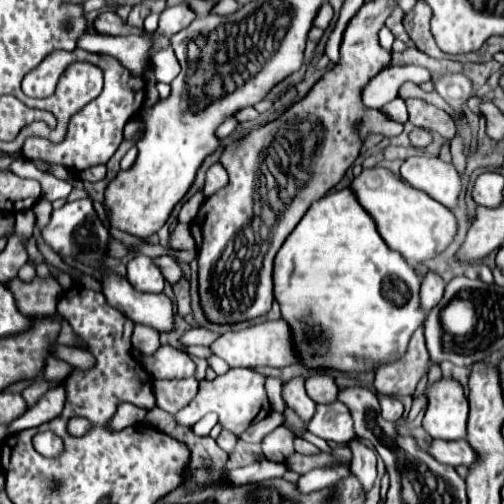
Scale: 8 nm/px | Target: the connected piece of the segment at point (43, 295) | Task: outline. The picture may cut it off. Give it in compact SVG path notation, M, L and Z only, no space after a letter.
M36 276L30 284L14 278L14 282L8 282L8 286L14 290L14 298L18 300L18 306L26 318L48 318L56 312L62 288L54 276L48 276L44 280Z

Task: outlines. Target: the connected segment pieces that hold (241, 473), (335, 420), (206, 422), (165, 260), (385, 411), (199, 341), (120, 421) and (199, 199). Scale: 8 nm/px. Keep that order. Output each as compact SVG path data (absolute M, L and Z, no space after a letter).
M264 458L260 462L250 464L250 466L230 470L230 482L238 482L238 486L242 486L246 482L262 482L262 480L268 480L268 478L282 478L288 470L290 468L284 460L274 462L274 460Z
M332 402L326 406L318 406L314 418L310 420L310 424L306 424L306 428L328 440L328 442L350 442L356 438L354 426L352 426L352 416L346 404L342 402Z
M208 414L208 416L204 416L192 430L194 430L198 436L208 436L210 430L216 426L216 422L218 422L216 414Z
M170 256L154 258L154 264L160 268L162 276L164 276L170 284L174 284L174 282L178 282L178 280L180 280L180 276L182 276L182 268L180 268L180 266L170 258Z
M378 396L380 400L380 408L382 408L382 416L390 422L398 422L402 418L402 412L404 412L404 406L394 398L394 396Z
M190 328L190 330L186 330L186 332L180 336L180 344L184 344L184 346L190 346L190 344L210 346L216 338L218 338L218 334L208 332L208 330L204 330L204 328Z
M122 402L122 404L118 406L118 412L116 412L114 418L112 418L112 428L114 428L114 430L122 430L122 428L126 428L126 426L134 426L134 424L142 422L144 416L146 416L146 410L138 408L138 406L134 406L134 404Z
M198 192L198 194L194 194L184 206L182 206L182 210L180 210L180 216L178 216L178 222L184 222L184 224L190 224L192 220L194 220L194 216L196 216L196 212L198 212L198 208L202 206L202 202L204 202L204 196L202 196L202 192Z

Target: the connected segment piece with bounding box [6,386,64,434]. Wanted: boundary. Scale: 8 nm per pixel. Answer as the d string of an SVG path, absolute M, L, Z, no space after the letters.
M56 386L50 388L32 408L28 408L20 418L12 420L10 424L6 424L8 434L16 434L28 428L36 428L42 426L44 422L50 422L52 418L56 418L62 412L64 406L64 386Z

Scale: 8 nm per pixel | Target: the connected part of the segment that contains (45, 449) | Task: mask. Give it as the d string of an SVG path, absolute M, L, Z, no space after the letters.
M46 430L46 432L40 432L34 436L34 448L46 458L58 458L64 452L64 442L60 436Z

